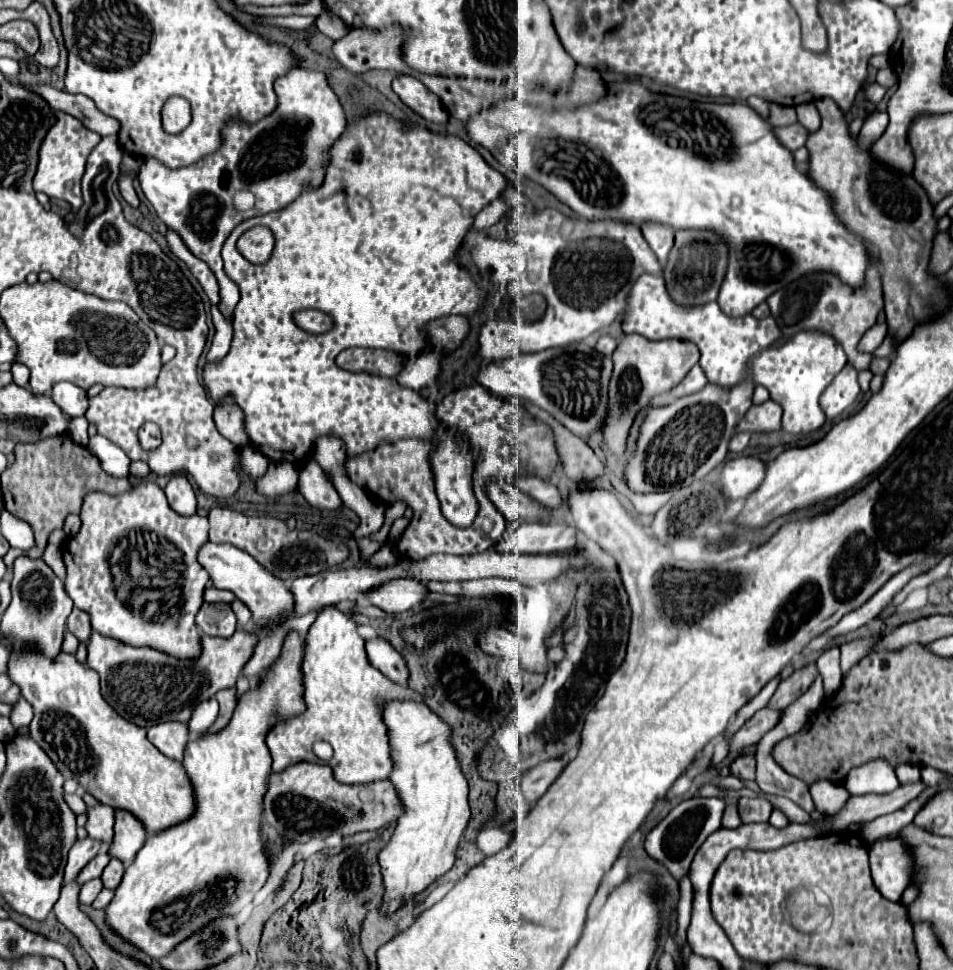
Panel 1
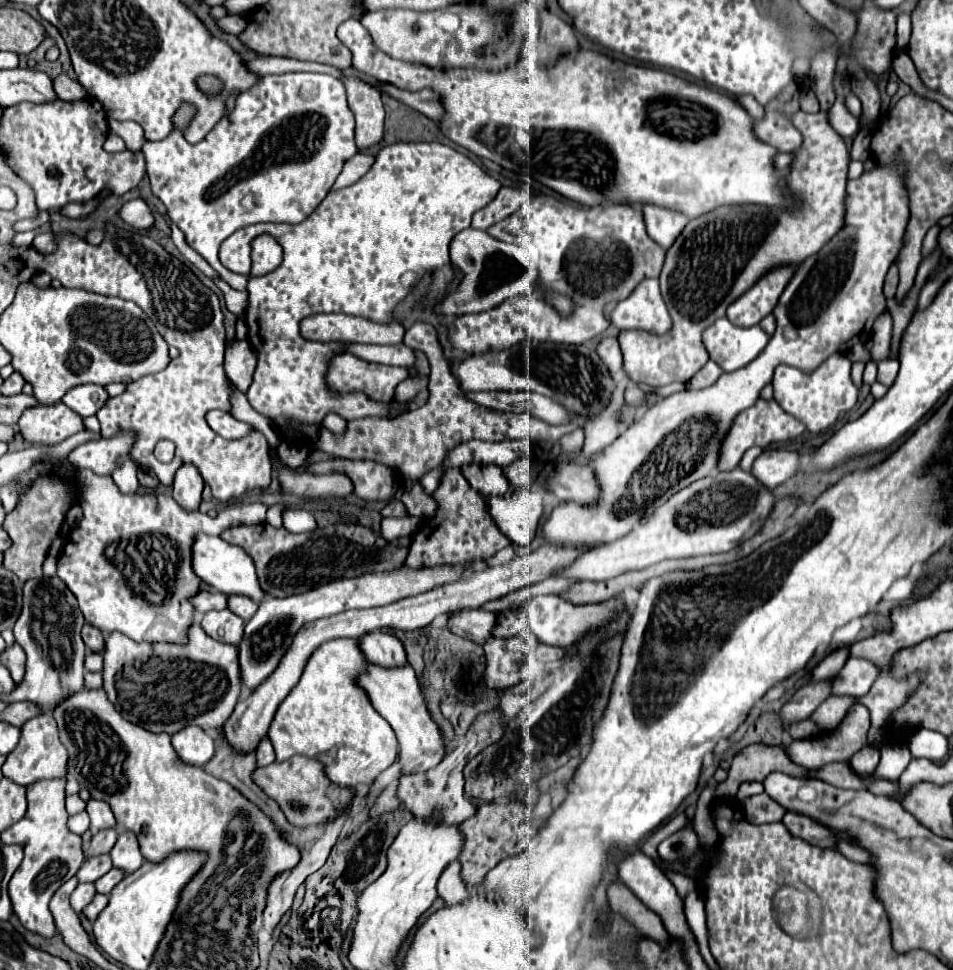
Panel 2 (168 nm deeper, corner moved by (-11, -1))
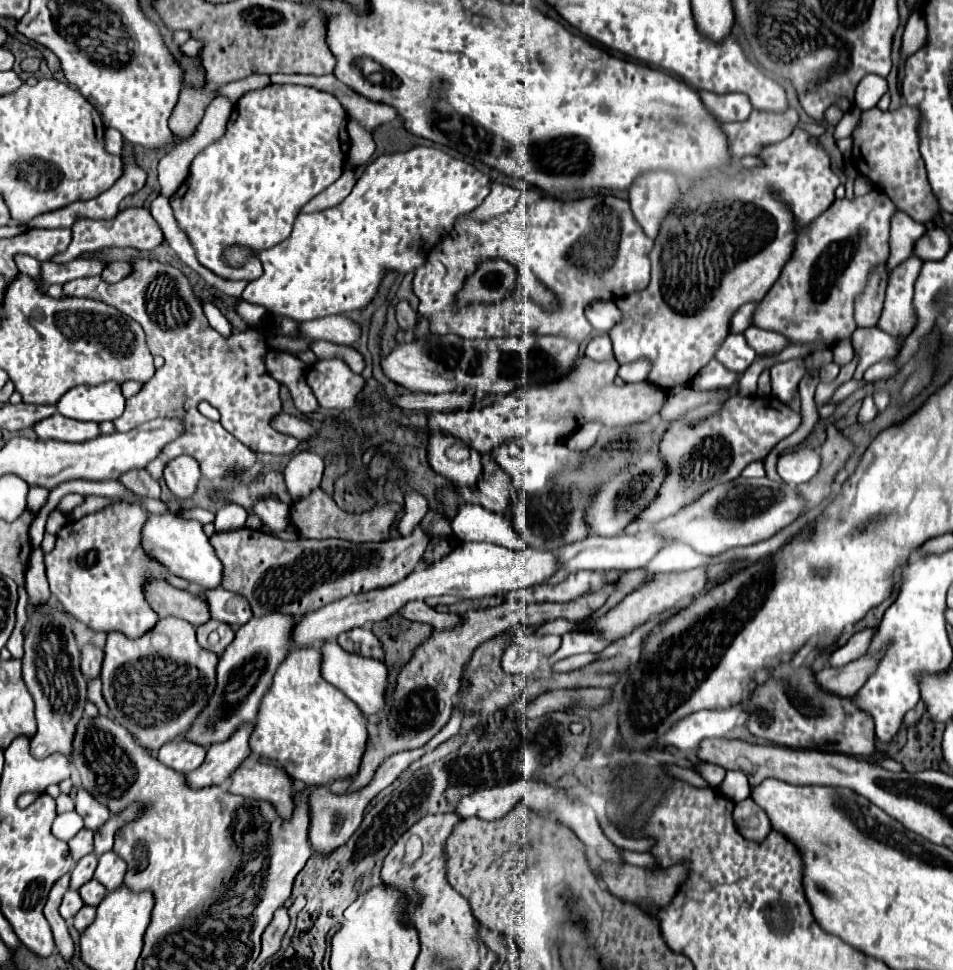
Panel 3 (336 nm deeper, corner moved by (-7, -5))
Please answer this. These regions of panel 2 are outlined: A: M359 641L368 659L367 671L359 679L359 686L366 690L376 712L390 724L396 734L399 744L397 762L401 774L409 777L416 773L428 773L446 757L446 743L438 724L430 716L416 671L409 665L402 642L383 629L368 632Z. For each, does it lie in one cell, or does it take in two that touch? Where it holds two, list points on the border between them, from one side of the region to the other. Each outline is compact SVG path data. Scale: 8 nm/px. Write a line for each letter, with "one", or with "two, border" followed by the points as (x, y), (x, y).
A: two, border (368, 663), (371, 662), (385, 668), (408, 665)

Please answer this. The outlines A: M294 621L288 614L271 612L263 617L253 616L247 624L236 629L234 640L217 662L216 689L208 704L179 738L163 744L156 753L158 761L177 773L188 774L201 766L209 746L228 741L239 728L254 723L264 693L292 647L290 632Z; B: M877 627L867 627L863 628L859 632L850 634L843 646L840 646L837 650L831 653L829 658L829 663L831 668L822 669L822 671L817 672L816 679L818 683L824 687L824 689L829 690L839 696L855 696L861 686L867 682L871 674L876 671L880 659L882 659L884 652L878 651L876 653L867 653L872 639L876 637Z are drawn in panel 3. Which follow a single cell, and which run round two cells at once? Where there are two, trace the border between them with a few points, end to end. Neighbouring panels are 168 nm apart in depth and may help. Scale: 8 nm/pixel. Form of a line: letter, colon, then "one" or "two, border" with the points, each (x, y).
A: two, border (178, 738), (192, 741), (197, 745), (207, 748)
B: two, border (867, 654), (853, 659), (840, 667), (832, 667)

